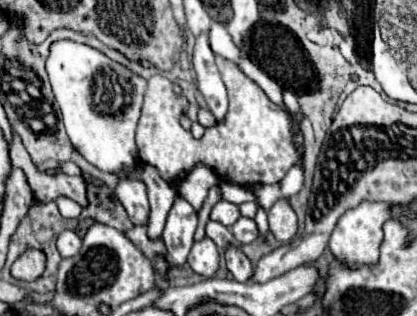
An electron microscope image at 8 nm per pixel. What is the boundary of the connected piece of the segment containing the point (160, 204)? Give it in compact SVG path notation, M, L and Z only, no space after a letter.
M138 164L136 176L146 184L148 188L148 200L150 200L150 220L148 220L148 238L160 240L162 228L166 224L166 216L178 196L176 188L166 184L158 172L152 166Z

